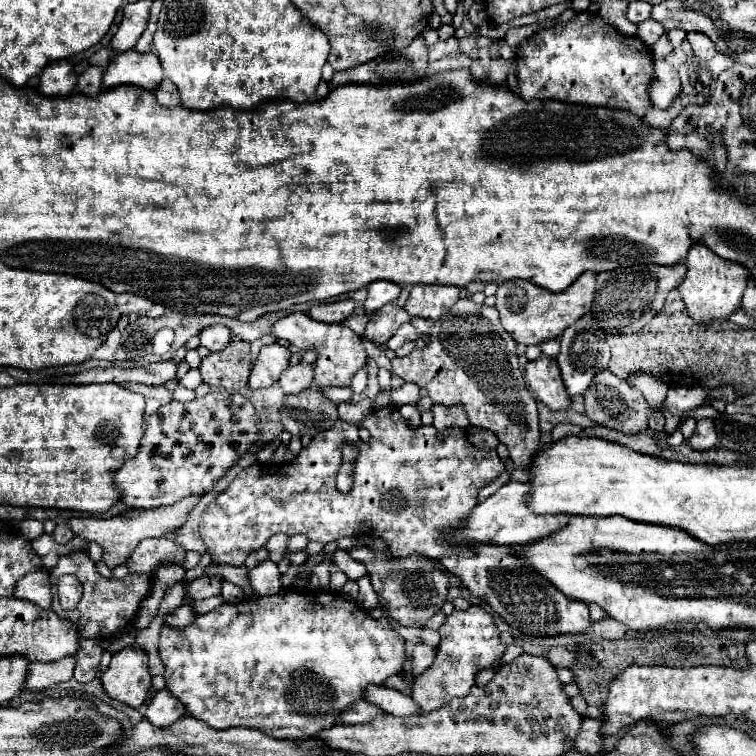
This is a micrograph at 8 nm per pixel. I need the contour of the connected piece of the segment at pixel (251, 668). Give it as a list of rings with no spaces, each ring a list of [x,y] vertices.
[[[283,590],[275,596],[261,596],[255,600],[257,610],[249,614],[237,612],[237,606],[223,604],[217,610],[197,616],[191,624],[185,628],[175,628],[175,626],[163,626],[161,628],[161,640],[159,640],[159,658],[165,666],[165,688],[179,700],[183,702],[187,714],[191,714],[197,720],[207,722],[213,728],[229,728],[229,726],[245,726],[245,728],[255,728],[265,732],[271,738],[279,740],[305,740],[317,736],[321,730],[331,728],[339,720],[339,712],[345,710],[349,704],[357,702],[363,698],[363,690],[369,684],[383,684],[385,678],[397,674],[405,666],[405,648],[403,648],[403,638],[391,628],[389,620],[385,618],[371,618],[367,610],[355,608],[351,600],[345,600],[339,594],[319,594],[319,592],[299,592],[299,590]]]

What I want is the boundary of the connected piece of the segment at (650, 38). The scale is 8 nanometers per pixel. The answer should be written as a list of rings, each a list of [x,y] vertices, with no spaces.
[[[651,18],[641,22],[637,28],[637,38],[641,38],[643,44],[647,44],[647,46],[653,46],[663,34],[665,34],[665,28],[659,26],[659,22],[655,22]]]

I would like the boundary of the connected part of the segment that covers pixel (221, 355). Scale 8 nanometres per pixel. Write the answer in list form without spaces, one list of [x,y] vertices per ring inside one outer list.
[[[231,342],[221,352],[203,358],[199,372],[205,384],[237,392],[247,386],[251,370],[251,348],[247,342]]]

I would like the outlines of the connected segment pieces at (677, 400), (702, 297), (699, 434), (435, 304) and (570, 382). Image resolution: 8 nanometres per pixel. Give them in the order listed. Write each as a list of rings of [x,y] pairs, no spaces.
[[[671,386],[669,394],[663,404],[663,416],[665,416],[665,436],[671,436],[689,410],[699,408],[703,398],[709,394],[709,390],[687,390],[687,386]]]
[[[693,244],[685,264],[687,264],[687,276],[677,290],[681,292],[687,312],[697,324],[709,324],[713,320],[727,320],[729,314],[741,310],[741,296],[745,292],[747,278],[749,278],[747,268],[719,258],[707,246],[701,246],[701,244]]]
[[[705,418],[699,420],[695,426],[695,434],[693,438],[689,438],[689,446],[693,450],[711,450],[717,444],[717,434],[715,434],[715,424]]]
[[[413,286],[405,310],[411,316],[439,318],[459,300],[457,286]]]
[[[585,314],[579,322],[569,326],[565,330],[565,334],[561,336],[561,352],[557,356],[557,364],[559,364],[559,370],[561,370],[561,378],[563,378],[565,390],[567,390],[567,394],[571,398],[579,396],[579,394],[585,394],[587,386],[591,384],[591,378],[599,370],[607,368],[609,346],[607,346],[605,338],[607,338],[607,334],[597,326],[595,318],[593,320],[589,318],[589,314]]]

